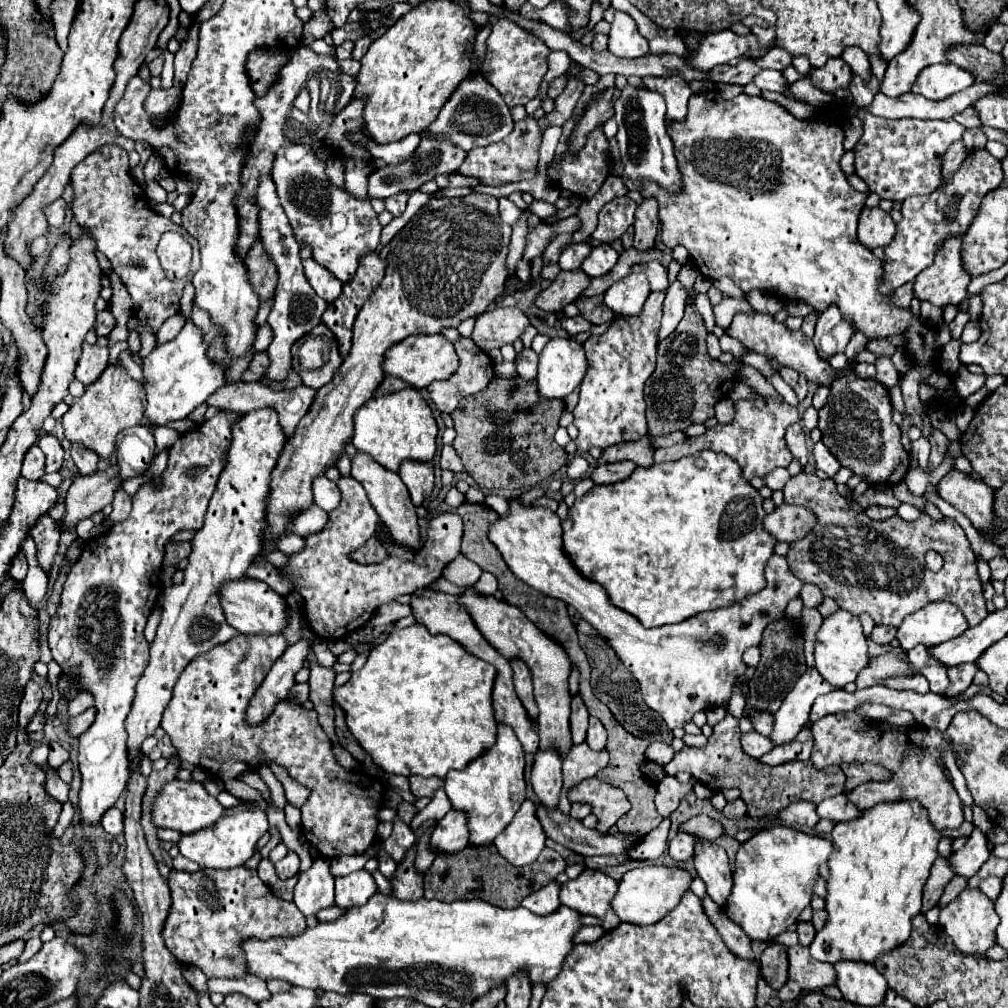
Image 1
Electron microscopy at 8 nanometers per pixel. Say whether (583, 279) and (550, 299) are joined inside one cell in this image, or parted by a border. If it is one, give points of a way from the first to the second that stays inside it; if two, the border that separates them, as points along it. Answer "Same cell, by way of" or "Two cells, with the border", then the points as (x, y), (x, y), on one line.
Same cell, by way of (566, 290)

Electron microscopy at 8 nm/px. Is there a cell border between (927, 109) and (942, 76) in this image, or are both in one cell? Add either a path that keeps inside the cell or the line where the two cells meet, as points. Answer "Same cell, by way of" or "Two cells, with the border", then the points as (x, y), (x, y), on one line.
Two cells, with the border (911, 92), (934, 101), (941, 101), (975, 84)

